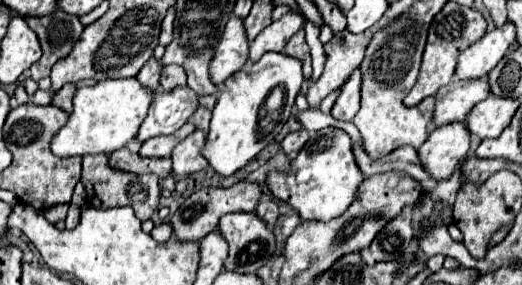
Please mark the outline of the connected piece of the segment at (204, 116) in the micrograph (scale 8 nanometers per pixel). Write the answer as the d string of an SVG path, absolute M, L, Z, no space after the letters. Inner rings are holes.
M199 106L199 108L197 108L197 112L191 116L191 120L193 120L193 124L195 124L199 130L209 132L209 120L211 120L211 112L209 112L207 108Z

